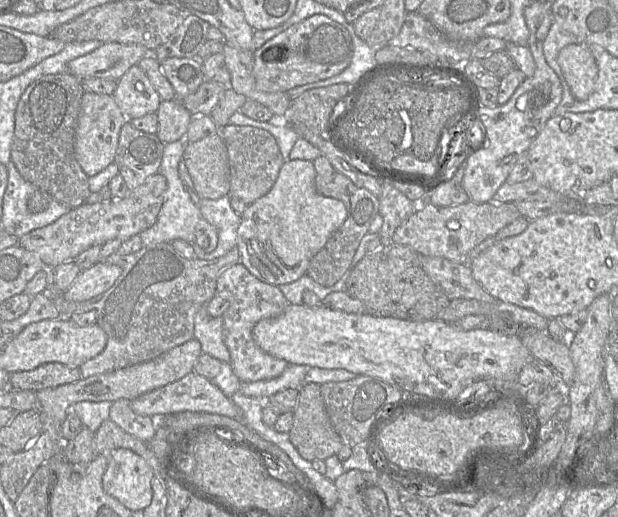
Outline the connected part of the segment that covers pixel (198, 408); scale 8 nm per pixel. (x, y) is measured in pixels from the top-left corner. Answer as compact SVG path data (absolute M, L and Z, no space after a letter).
M194 372L176 382L145 393L130 401L132 411L140 416L161 418L179 412L205 412L242 419L240 409L217 386Z

